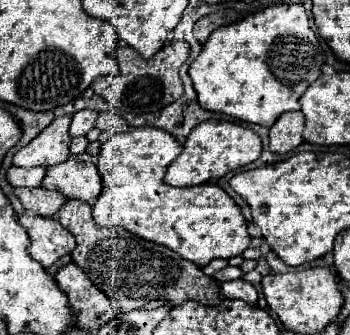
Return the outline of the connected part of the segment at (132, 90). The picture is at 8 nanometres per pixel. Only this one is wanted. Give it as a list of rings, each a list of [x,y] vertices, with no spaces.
[[[172,40],[168,42],[160,52],[156,52],[150,60],[144,60],[134,48],[130,46],[118,46],[118,64],[120,74],[118,76],[100,76],[92,82],[92,88],[96,94],[104,96],[114,108],[120,108],[124,112],[132,114],[144,114],[144,112],[156,112],[168,104],[172,104],[178,96],[182,96],[182,80],[180,80],[180,66],[190,56],[190,44]]]

